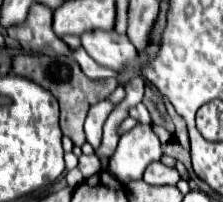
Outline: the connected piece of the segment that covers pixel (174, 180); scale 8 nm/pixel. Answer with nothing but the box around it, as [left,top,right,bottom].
[144,162,180,186]

